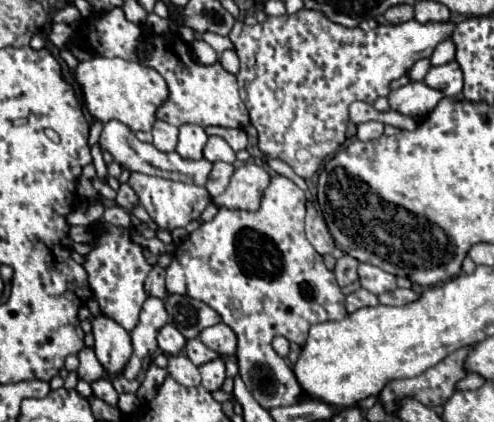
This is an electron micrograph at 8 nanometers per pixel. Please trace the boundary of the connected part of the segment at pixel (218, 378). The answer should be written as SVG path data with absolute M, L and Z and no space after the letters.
M215 358L215 360L199 366L199 372L203 378L203 382L201 382L203 388L207 388L209 392L219 390L225 380L225 362L223 362L223 358Z

